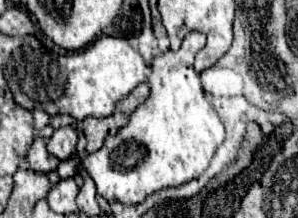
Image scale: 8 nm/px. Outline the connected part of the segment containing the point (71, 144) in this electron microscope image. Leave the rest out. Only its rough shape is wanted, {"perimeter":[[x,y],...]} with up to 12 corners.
{"perimeter":[[77,128],[53,132],[47,152],[65,160],[75,152]]}

